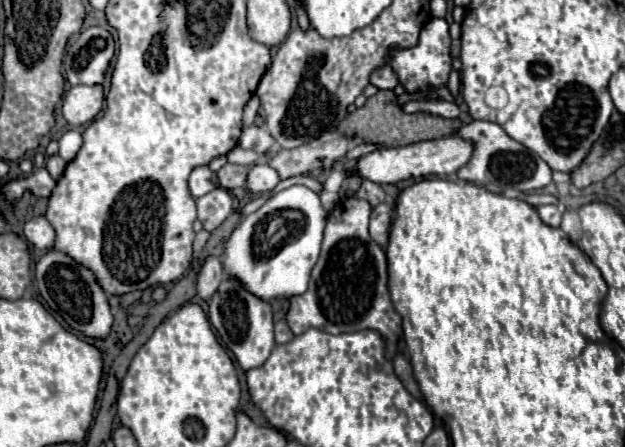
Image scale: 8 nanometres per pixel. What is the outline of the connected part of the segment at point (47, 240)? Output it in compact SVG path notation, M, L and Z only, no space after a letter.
M36 216L24 224L24 236L30 244L40 250L48 250L54 246L54 228L44 216Z

